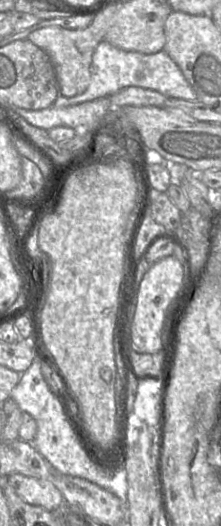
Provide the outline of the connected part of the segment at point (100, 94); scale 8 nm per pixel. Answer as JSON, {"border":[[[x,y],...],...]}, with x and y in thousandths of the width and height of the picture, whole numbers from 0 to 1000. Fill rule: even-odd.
{"border":[[[466,74],[425,95],[407,139],[407,160],[380,177],[335,184],[290,184],[267,179],[240,202],[308,203],[430,188],[498,184],[552,167],[584,163],[701,171],[756,186],[891,190],[887,175],[842,152],[819,131],[742,95],[688,103],[570,97],[511,87]]]}

